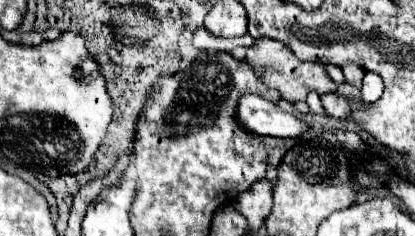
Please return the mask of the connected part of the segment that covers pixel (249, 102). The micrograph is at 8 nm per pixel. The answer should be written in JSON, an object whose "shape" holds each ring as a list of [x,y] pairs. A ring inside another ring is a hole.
{"shape":[[[243,96],[237,108],[237,118],[255,136],[299,138],[309,130],[309,124],[297,114],[285,112],[281,106],[271,104],[261,96]]]}

